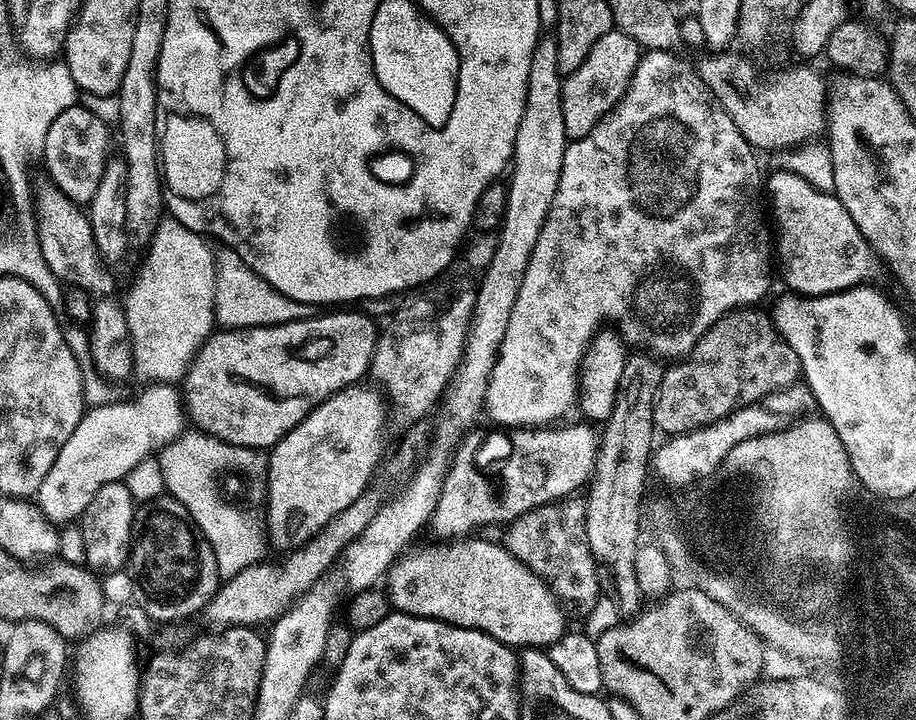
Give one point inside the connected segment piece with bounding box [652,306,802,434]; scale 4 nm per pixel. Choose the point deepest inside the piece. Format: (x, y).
(742, 358)

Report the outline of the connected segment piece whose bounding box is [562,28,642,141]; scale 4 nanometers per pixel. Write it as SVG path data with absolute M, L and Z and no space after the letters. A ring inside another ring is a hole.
M613 28L598 38L578 70L563 79L562 116L569 141L585 137L625 94L642 55L640 44Z

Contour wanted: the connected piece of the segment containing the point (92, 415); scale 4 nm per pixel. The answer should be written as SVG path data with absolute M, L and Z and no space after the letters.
M152 382L133 400L119 400L98 404L85 411L66 445L55 456L53 466L42 478L34 500L52 524L66 526L77 521L102 486L128 478L124 476L130 475L140 463L141 467L149 457L185 431L186 403L175 383Z

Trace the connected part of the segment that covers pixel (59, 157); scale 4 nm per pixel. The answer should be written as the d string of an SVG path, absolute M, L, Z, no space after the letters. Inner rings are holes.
M78 102L73 108L62 110L54 122L50 122L50 130L46 130L46 142L44 143L44 155L42 163L48 167L48 176L55 187L66 194L74 204L87 206L91 204L94 193L98 191L98 182L102 182L102 170L110 159L108 153L108 124L96 112L83 108L83 103Z

